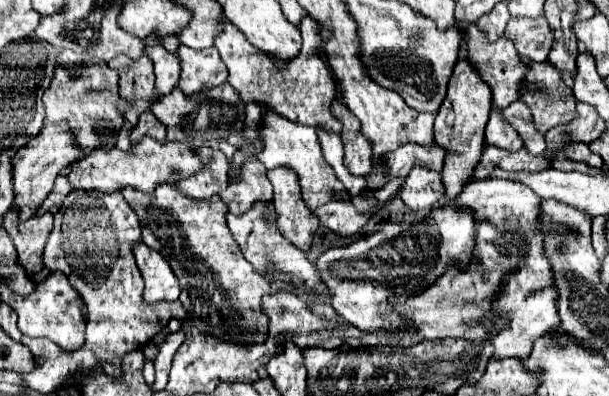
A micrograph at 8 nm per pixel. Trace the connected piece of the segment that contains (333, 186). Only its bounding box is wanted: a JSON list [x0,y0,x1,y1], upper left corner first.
[257,112,351,210]

